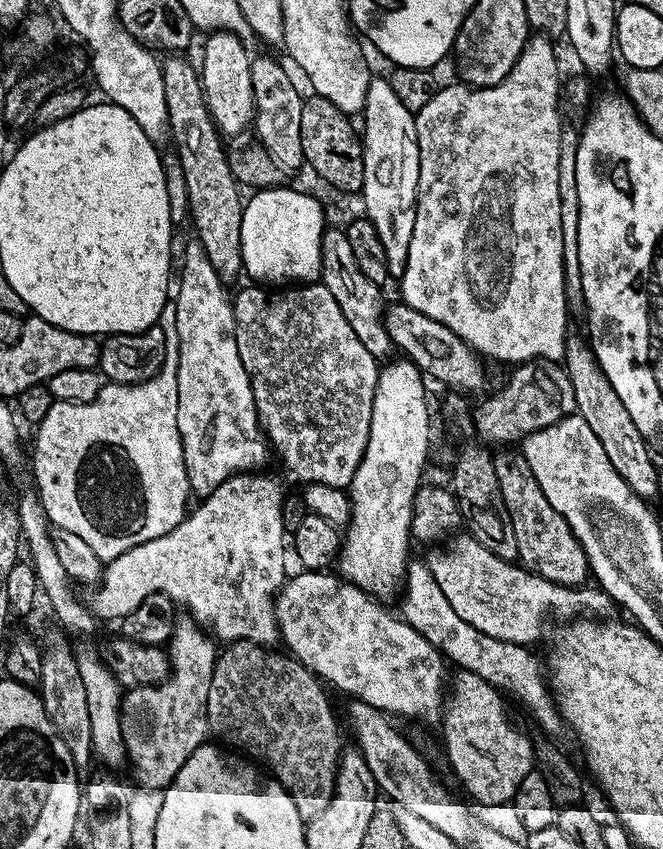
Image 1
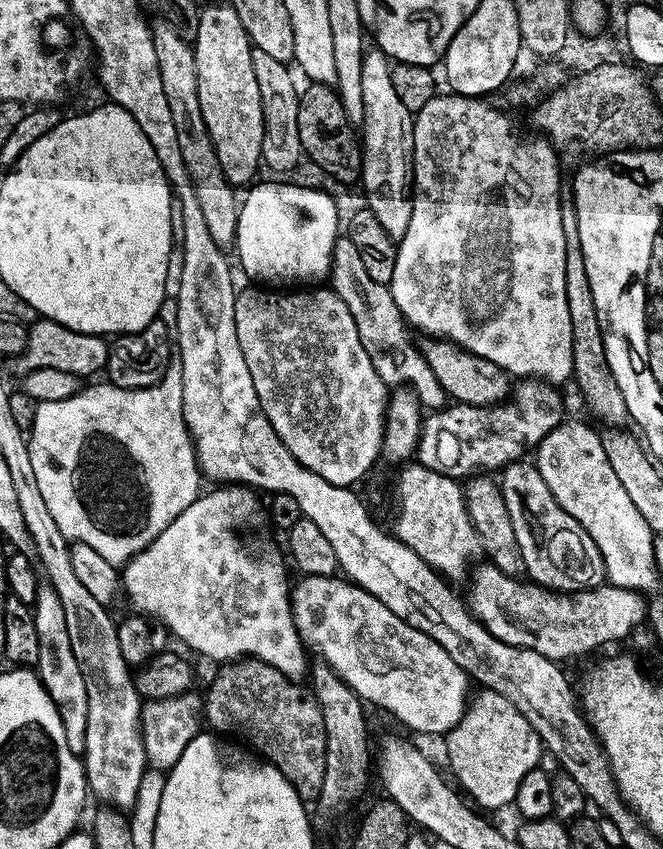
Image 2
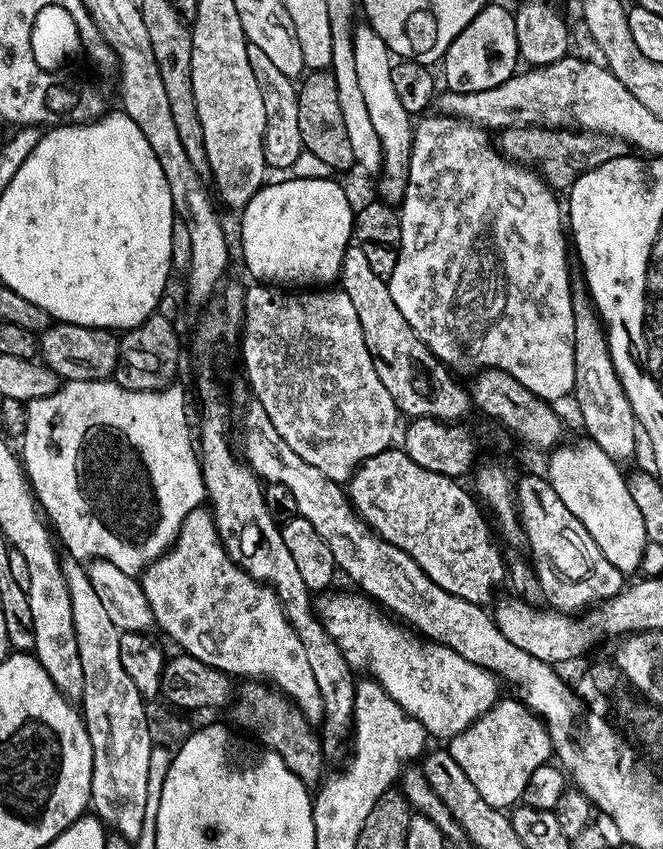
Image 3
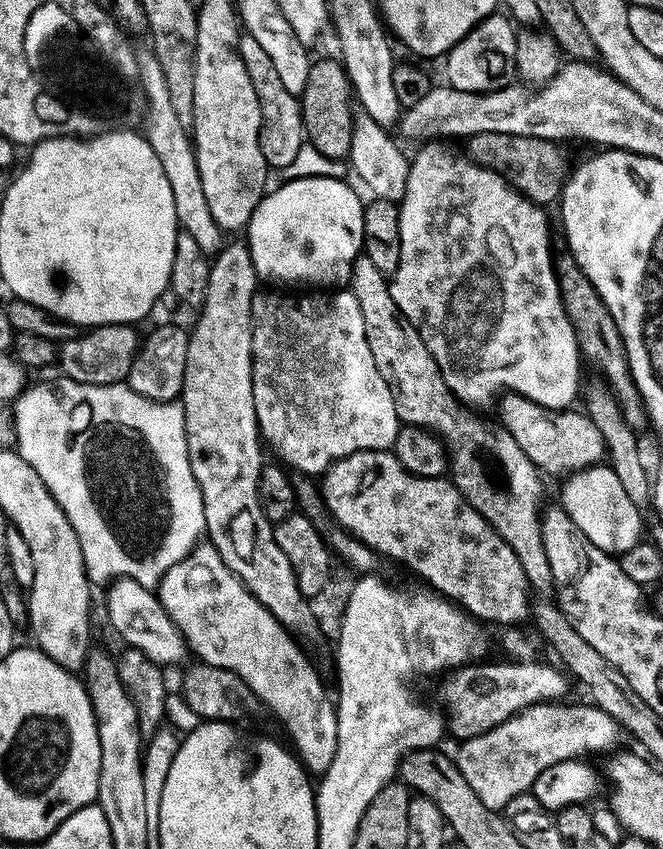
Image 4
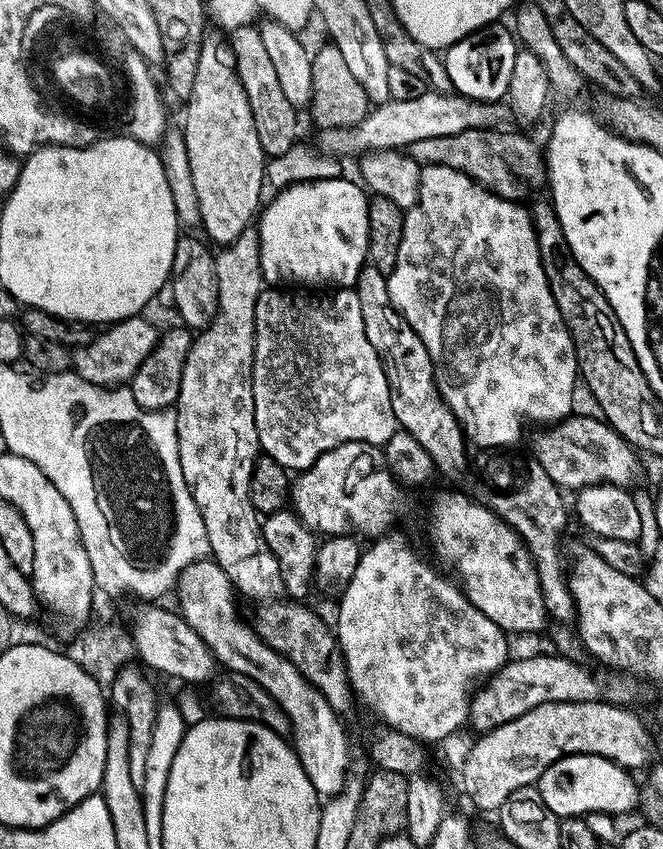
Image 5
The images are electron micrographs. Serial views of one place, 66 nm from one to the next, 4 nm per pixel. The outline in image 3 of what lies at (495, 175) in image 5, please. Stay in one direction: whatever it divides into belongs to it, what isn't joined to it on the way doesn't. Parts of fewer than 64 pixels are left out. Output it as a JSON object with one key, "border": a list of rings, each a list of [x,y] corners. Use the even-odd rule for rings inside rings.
{"border":[[[505,128],[495,137],[495,147],[509,160],[531,166],[553,190],[571,189],[579,176],[602,166],[602,162],[626,152],[624,141],[601,132],[582,132],[570,128]]]}

